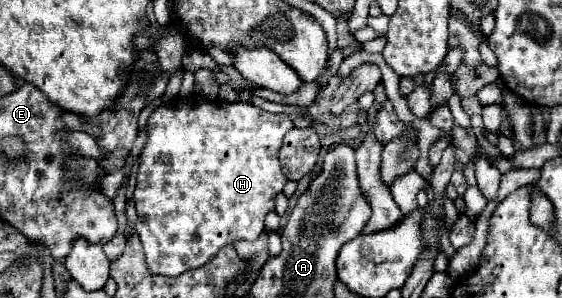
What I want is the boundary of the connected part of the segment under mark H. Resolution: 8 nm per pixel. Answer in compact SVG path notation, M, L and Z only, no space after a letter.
M177 97L177 99L171 99L169 103L165 105L159 105L151 117L149 117L149 123L147 123L147 141L145 141L145 147L139 155L139 169L137 169L137 187L135 187L135 211L137 211L137 223L135 223L135 233L139 235L141 239L141 245L145 249L145 255L147 255L147 263L149 263L149 271L153 271L155 275L169 275L169 277L175 277L175 275L181 275L189 269L197 269L197 267L203 267L207 265L223 247L239 241L239 239L247 239L247 241L255 241L263 229L265 229L265 215L269 211L275 209L275 197L279 193L283 193L283 187L287 183L287 177L283 175L281 171L281 163L279 163L279 149L281 149L281 143L283 143L283 137L285 133L293 129L293 123L287 115L273 115L273 113L267 113L259 107L253 107L251 103L227 103L227 101L221 101L221 99L203 99L203 97L191 97L191 99L185 99L185 97Z

